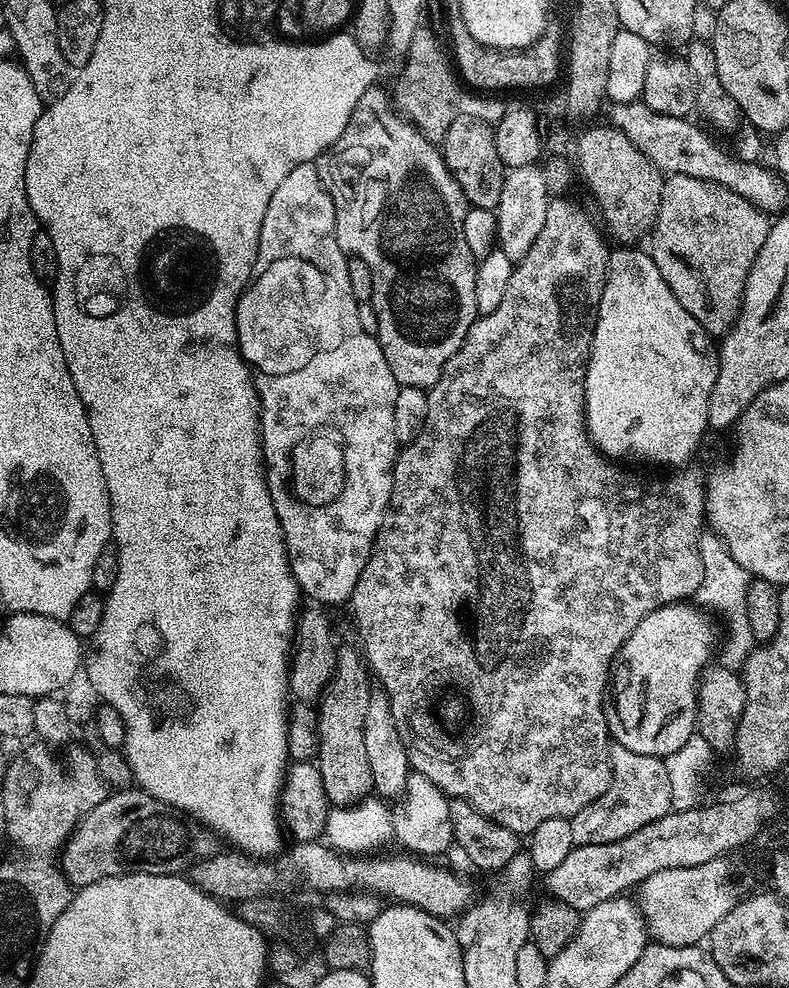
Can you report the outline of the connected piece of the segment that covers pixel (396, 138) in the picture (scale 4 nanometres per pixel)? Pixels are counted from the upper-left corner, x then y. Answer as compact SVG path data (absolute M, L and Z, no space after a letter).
M380 86L368 88L366 94L358 98L358 106L354 106L354 114L350 114L350 122L346 122L346 130L342 130L339 138L314 163L321 186L334 202L334 226L338 246L342 246L342 250L348 256L362 258L362 262L366 262L366 266L370 266L374 274L371 303L374 313L378 316L376 336L380 342L380 349L386 354L390 374L394 374L396 381L403 387L425 390L432 388L438 382L446 362L450 362L450 358L462 346L470 326L476 321L478 315L475 304L475 274L478 260L470 254L470 246L466 246L466 238L462 235L462 222L470 207L468 199L462 194L458 182L444 164L441 149L431 144L422 133L396 112L389 93L383 92Z

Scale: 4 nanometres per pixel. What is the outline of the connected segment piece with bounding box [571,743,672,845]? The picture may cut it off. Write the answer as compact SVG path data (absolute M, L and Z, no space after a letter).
M613 743L611 749L612 781L606 794L571 817L576 845L618 842L634 834L634 830L650 826L650 822L662 818L672 808L670 774L666 774L666 766L661 757L634 754L634 750L626 750L618 743Z

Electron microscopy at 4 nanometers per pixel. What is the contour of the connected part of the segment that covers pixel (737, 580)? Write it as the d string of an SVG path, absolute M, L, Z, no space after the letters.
M706 532L701 535L699 553L702 554L703 558L703 578L699 584L699 590L696 592L695 599L699 605L707 609L713 610L712 608L716 608L723 610L724 618L728 622L728 640L720 664L723 668L735 672L741 671L746 658L756 644L746 610L747 590L752 577L744 567L739 566L733 556L729 554L724 541L716 536L715 533Z

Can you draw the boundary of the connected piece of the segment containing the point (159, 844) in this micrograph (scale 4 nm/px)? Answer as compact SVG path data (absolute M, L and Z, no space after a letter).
M133 786L123 790L113 791L94 810L90 810L84 819L77 824L76 829L62 845L59 853L58 867L64 873L73 889L79 890L94 882L102 882L102 878L125 876L126 874L158 874L159 876L174 876L184 874L193 866L215 856L217 833L201 824L192 816L179 812L166 802L154 798L150 793Z

